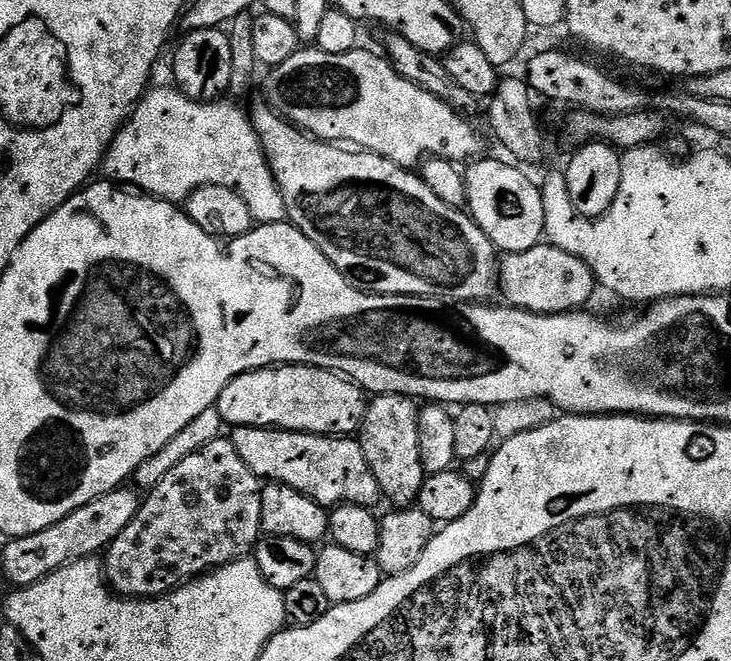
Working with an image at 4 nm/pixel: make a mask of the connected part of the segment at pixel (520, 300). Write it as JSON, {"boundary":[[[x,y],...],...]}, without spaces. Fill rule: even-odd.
{"boundary":[[[547,242],[535,244],[525,252],[507,253],[498,264],[498,288],[511,307],[543,316],[583,309],[587,305],[584,303],[598,292],[596,275],[582,258]]]}

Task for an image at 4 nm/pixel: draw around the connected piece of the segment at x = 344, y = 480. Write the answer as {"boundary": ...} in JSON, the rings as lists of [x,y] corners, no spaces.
{"boundary":[[[232,428],[230,439],[238,454],[242,454],[242,462],[246,462],[246,466],[250,466],[256,476],[268,482],[290,486],[329,510],[341,504],[357,504],[363,508],[375,509],[376,503],[381,503],[378,478],[374,478],[374,470],[370,470],[366,454],[362,454],[359,439],[315,436],[309,432],[281,432],[278,428]]]}

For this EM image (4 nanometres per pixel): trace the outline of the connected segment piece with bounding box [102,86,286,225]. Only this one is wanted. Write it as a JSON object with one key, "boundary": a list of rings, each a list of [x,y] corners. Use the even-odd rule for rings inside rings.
{"boundary":[[[175,87],[155,88],[144,93],[144,97],[109,146],[102,165],[102,172],[108,175],[105,177],[124,186],[135,186],[141,193],[155,196],[158,200],[173,202],[187,201],[194,190],[202,186],[232,188],[242,198],[242,202],[246,202],[257,225],[285,223],[284,199],[249,113],[243,112],[236,104],[227,104],[227,99],[224,98],[203,104],[192,100]]]}

